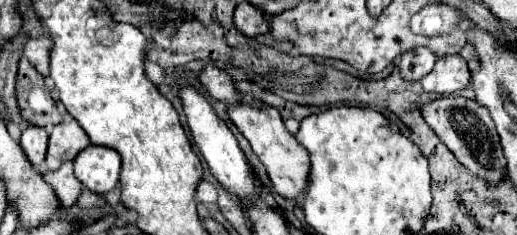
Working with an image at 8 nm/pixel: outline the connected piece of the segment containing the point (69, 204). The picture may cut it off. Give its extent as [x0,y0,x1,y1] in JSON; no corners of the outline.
[43,162,83,208]

